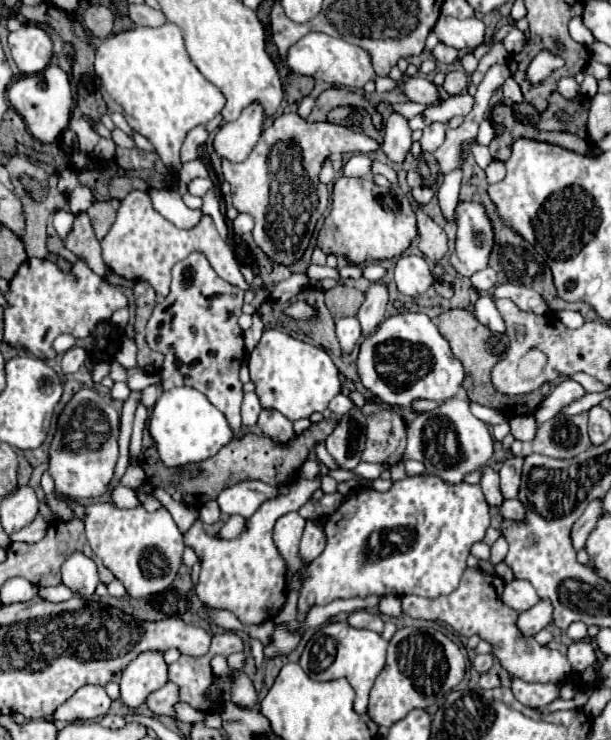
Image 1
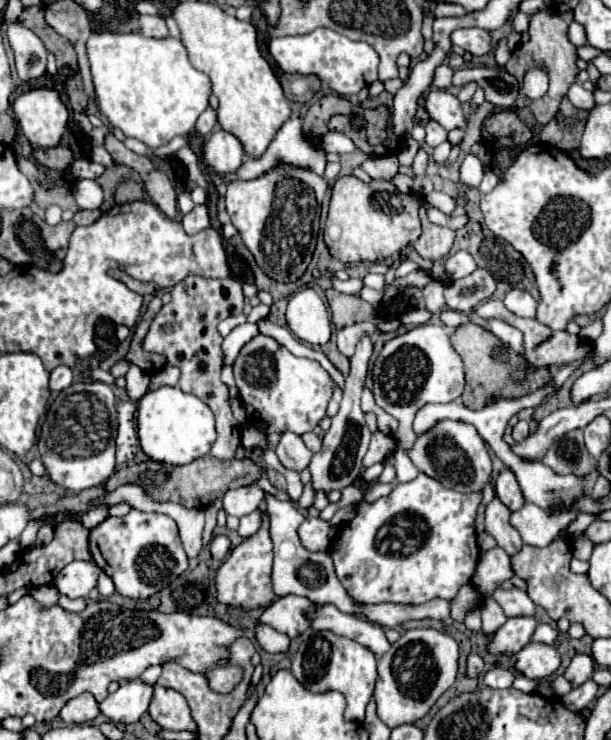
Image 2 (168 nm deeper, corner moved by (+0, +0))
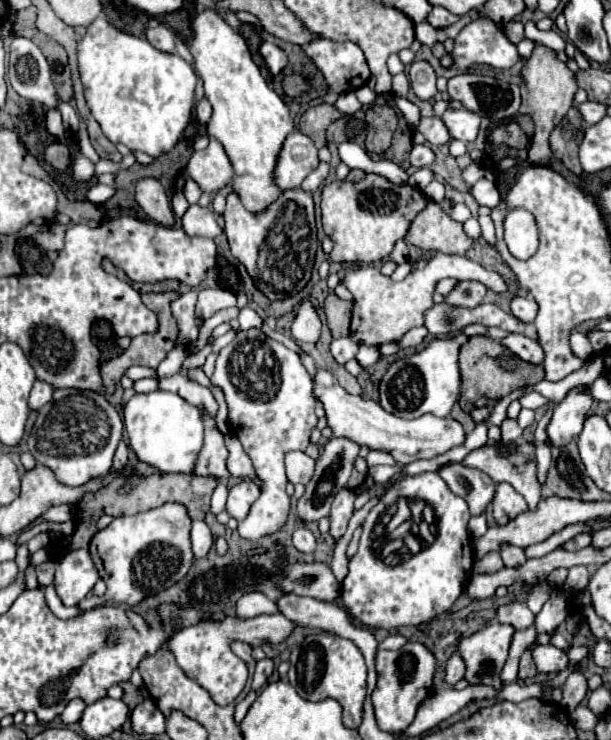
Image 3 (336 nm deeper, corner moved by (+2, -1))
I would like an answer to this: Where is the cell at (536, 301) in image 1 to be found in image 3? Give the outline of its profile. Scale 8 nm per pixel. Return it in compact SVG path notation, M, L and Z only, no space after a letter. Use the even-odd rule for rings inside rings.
M515 296L511 300L511 314L523 322L533 322L535 320L535 314L537 314L537 306L535 306L535 300L533 298L521 298L521 296Z

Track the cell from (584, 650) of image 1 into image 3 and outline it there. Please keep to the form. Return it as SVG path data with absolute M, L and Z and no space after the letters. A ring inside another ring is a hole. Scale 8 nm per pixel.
M581 670L571 672L561 690L563 690L561 706L563 706L567 712L575 710L575 708L581 704L581 700L585 698L585 694L587 694L587 678L585 678L585 674L583 674Z

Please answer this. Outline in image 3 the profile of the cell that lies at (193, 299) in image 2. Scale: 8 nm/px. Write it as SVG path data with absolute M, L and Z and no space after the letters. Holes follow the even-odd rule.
M203 412L205 420L205 444L201 448L195 474L199 476L217 476L219 480L227 482L229 470L227 470L227 446L225 446L225 436L217 428L217 422L211 414Z

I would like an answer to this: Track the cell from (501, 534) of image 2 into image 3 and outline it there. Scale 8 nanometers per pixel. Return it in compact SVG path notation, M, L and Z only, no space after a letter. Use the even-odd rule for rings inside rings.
M503 542L503 546L501 546L501 558L503 558L505 566L521 566L527 560L523 548L511 546L507 542Z

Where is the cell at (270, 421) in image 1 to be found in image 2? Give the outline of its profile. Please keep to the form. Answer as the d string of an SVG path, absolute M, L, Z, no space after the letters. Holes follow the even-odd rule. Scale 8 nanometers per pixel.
M283 433L281 435L281 441L277 445L277 457L287 469L301 473L303 469L309 467L311 455L313 453L305 447L305 443L301 441L299 435L295 435L295 433Z

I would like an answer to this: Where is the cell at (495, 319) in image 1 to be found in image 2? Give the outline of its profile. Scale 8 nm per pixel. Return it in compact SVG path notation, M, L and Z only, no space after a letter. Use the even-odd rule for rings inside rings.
M489 321L489 331L497 335L505 345L523 355L523 333L503 321Z

